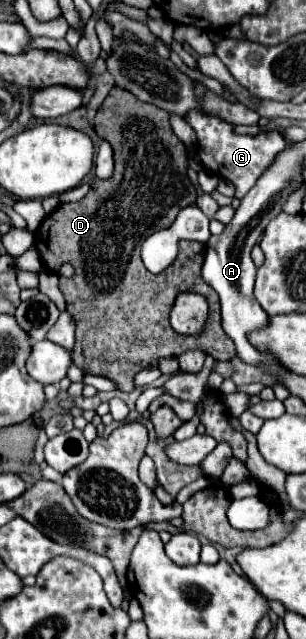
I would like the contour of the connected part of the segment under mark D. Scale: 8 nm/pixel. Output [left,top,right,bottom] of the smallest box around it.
[35,87,235,391]

